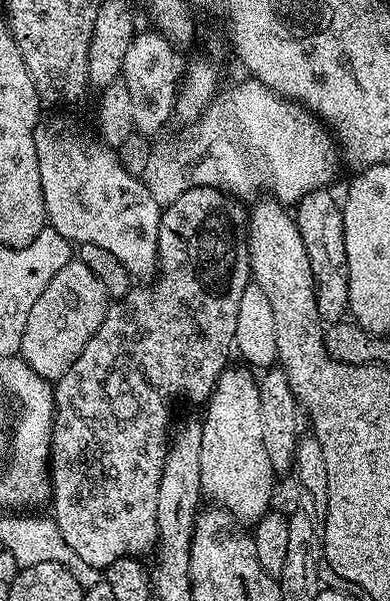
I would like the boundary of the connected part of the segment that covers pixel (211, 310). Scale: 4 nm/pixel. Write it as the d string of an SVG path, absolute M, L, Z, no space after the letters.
M196 188L187 190L187 194L179 194L175 202L164 205L159 222L159 250L157 259L159 271L150 288L130 287L123 299L110 303L107 314L95 330L95 334L83 346L83 354L75 358L73 365L66 370L61 379L56 381L53 390L53 446L51 449L51 515L59 526L59 534L63 534L63 542L83 558L91 566L106 569L109 564L124 556L145 558L154 551L157 542L157 495L159 494L159 478L163 478L163 462L169 453L171 443L171 427L169 428L169 407L173 400L182 396L185 400L194 400L198 406L204 405L215 390L215 382L219 374L230 363L229 352L234 351L235 321L239 315L239 301L243 290L251 282L249 271L249 217L236 195L220 188Z

